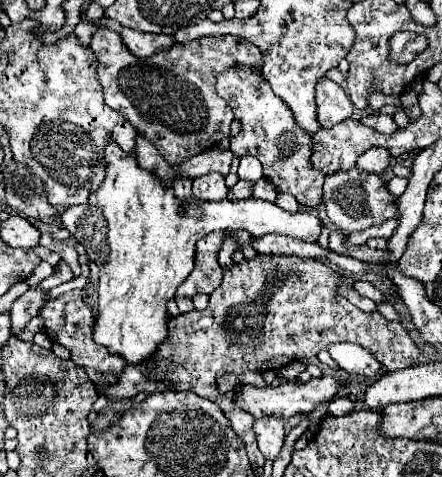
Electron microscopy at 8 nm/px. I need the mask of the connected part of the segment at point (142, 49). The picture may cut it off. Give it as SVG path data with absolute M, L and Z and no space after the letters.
M101 17L101 19L93 21L93 25L99 25L99 27L105 27L105 29L111 29L111 31L117 31L123 37L127 49L131 49L131 53L135 57L151 57L151 55L155 55L159 51L169 49L175 43L175 37L173 35L155 35L155 33L127 29L123 25L117 25L117 21L113 21L109 17Z

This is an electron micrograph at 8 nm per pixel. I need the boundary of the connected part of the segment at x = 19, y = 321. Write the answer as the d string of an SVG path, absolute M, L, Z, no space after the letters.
M29 289L27 293L23 293L13 303L11 313L9 313L11 315L11 331L13 331L13 335L25 331L27 321L31 321L39 313L39 309L41 309L43 303L47 303L45 291L33 291L33 289Z

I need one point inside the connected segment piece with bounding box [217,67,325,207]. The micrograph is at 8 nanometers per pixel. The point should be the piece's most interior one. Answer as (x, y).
(268, 132)

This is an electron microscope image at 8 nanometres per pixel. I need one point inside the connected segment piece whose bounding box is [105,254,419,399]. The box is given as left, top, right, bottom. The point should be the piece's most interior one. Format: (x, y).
(247, 326)

